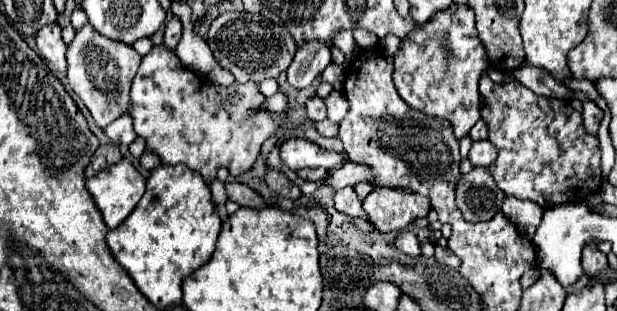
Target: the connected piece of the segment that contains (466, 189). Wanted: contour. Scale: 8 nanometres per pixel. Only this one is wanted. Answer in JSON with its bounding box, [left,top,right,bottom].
[456,168,504,222]

